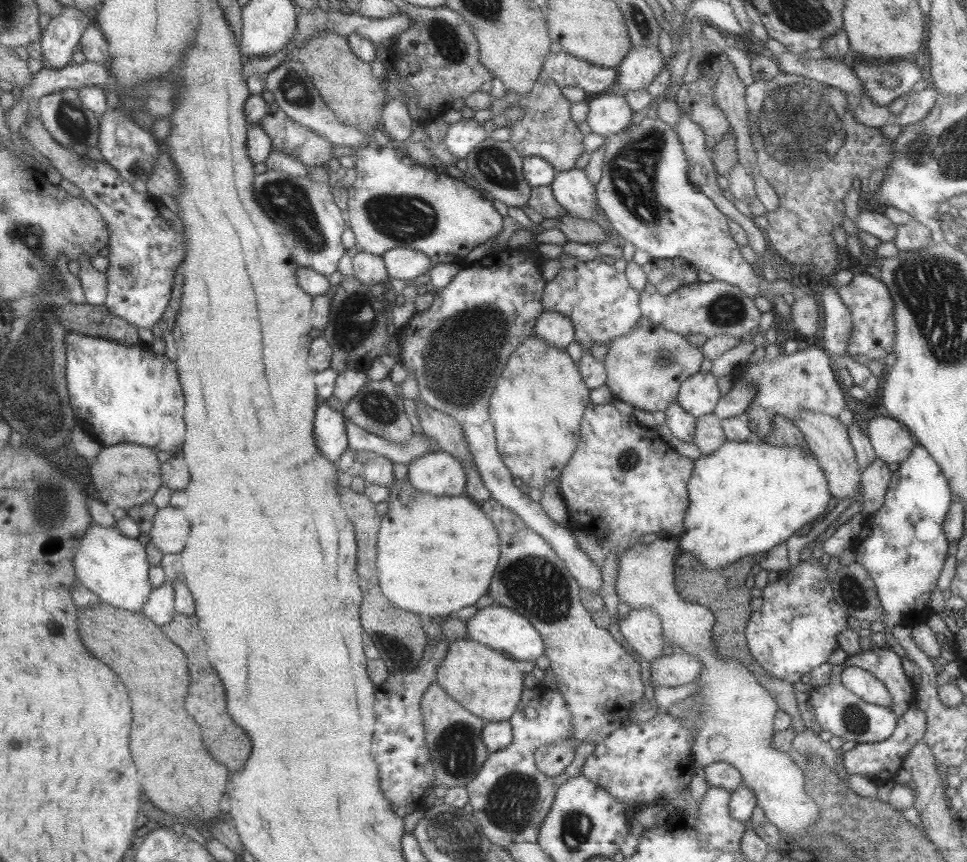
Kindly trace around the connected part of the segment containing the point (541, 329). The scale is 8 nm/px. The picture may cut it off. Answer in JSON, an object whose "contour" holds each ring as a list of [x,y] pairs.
{"contour":[[[544,311],[534,327],[534,334],[556,348],[566,350],[575,337],[575,328],[571,318],[559,312]]]}

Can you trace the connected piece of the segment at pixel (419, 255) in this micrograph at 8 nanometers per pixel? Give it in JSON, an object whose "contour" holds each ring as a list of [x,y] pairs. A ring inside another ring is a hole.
{"contour":[[[392,248],[381,257],[386,265],[387,276],[398,280],[421,279],[433,265],[426,254],[410,248]]]}

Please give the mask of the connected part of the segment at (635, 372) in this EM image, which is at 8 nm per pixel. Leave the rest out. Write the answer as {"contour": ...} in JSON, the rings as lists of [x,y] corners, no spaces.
{"contour":[[[644,316],[634,330],[615,338],[606,346],[609,351],[603,361],[607,370],[605,384],[612,391],[614,399],[651,413],[665,411],[677,402],[682,382],[701,372],[700,364],[705,357],[701,349],[690,343],[684,335],[666,330]]]}

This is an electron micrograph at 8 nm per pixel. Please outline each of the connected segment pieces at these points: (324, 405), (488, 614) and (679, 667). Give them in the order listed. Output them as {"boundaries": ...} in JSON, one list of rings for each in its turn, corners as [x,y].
{"boundaries":[[[[321,401],[315,410],[314,438],[316,448],[330,462],[337,463],[348,449],[345,416],[333,410],[327,401]]],[[[492,604],[482,610],[478,610],[472,618],[466,621],[468,638],[488,646],[492,650],[500,653],[510,654],[514,659],[535,662],[540,656],[545,654],[545,644],[538,630],[521,616],[516,610]]],[[[676,651],[671,656],[655,659],[650,670],[650,684],[661,686],[680,686],[692,682],[702,670],[698,659]]]]}

